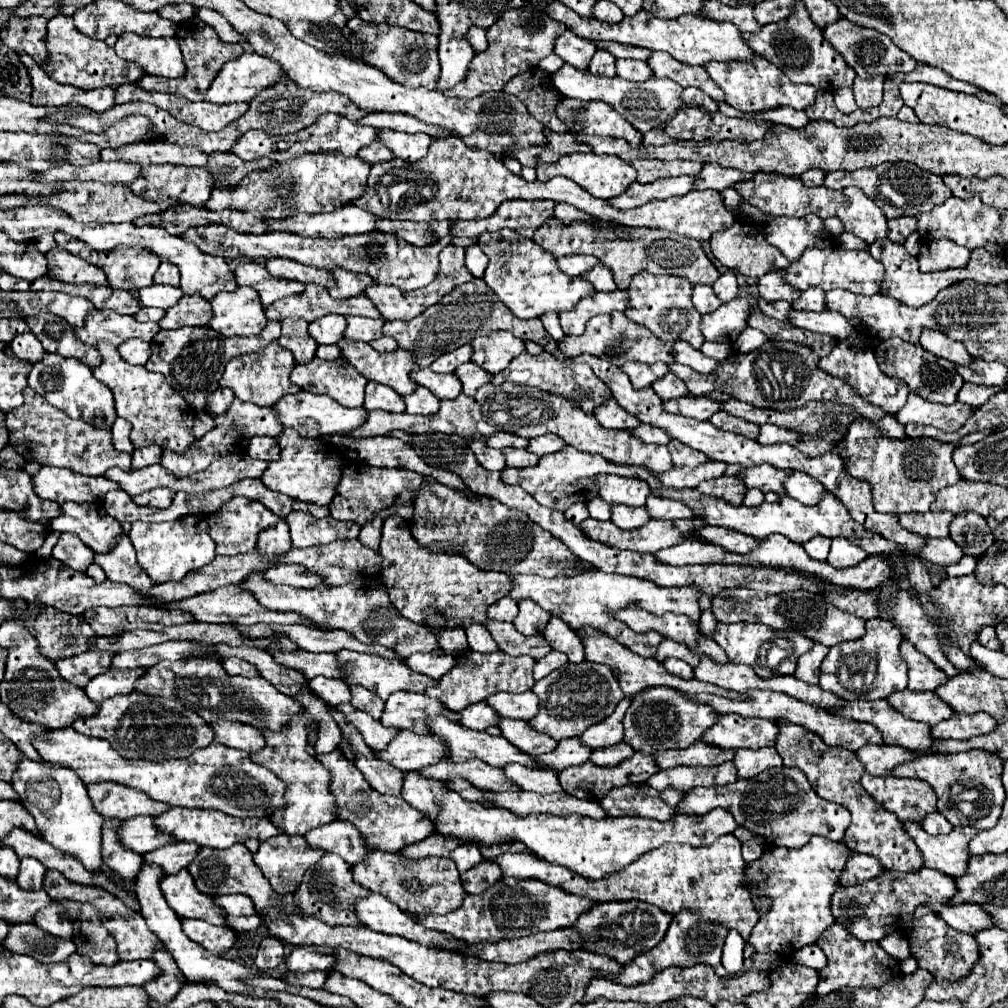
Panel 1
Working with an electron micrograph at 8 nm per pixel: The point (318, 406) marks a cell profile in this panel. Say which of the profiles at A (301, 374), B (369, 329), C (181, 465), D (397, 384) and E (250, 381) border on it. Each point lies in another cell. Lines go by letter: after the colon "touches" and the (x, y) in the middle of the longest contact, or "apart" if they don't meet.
A: touches (330, 397)
B: apart
C: touches (276, 417)
D: apart
E: touches (285, 395)

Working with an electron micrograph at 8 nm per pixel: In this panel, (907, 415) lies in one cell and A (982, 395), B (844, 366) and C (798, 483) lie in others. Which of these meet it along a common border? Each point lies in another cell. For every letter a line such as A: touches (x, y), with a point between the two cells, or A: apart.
A: touches (966, 403)
B: touches (904, 404)
C: apart

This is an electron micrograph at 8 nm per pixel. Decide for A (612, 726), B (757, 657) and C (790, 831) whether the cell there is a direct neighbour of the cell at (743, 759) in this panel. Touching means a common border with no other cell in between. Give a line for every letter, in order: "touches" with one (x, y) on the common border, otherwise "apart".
A: apart
B: apart
C: touches (760, 772)

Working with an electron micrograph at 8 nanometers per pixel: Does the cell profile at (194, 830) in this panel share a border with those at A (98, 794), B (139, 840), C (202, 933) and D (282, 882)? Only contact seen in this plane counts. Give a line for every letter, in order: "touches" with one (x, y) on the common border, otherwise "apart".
A: touches (162, 813)
B: touches (164, 831)
C: apart
D: touches (272, 838)

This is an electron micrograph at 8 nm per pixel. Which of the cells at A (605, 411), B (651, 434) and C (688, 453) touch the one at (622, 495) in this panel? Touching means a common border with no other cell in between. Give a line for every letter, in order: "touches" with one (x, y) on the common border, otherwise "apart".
A: apart
B: apart
C: apart

